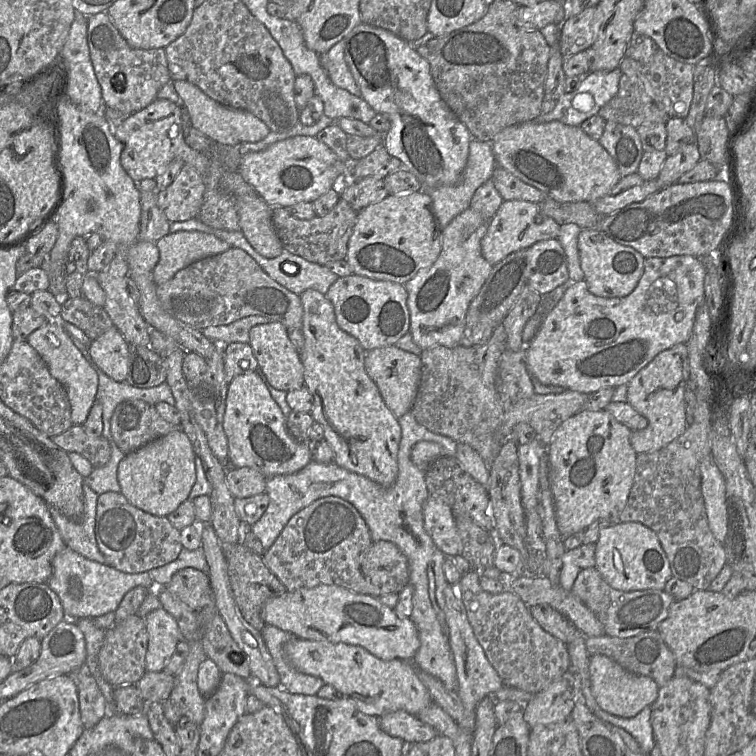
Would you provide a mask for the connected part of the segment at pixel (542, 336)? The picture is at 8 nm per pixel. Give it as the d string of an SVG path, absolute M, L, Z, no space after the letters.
M675 255L645 258L644 272L635 289L621 298L604 298L592 294L586 281L572 283L559 302L545 316L531 342L524 347L526 367L533 380L586 394L606 387L618 387L629 381L653 358L678 343L687 343L698 308L705 303L706 268L701 258Z

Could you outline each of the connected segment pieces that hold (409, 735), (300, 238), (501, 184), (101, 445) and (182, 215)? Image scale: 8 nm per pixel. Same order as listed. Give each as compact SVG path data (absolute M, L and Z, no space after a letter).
M390 712L378 717L378 721L382 731L400 738L406 744L427 742L438 735L435 729L422 722L418 715L395 716L395 712Z
M340 198L335 207L326 215L316 215L309 220L300 220L291 216L284 207L273 207L271 214L274 229L285 250L309 262L325 265L346 259L348 242L358 213L346 200Z
M496 167L492 181L498 193L505 200L524 200L539 203L547 196L537 188L526 184L509 171Z
M74 425L50 438L67 453L77 452L82 455L94 468L105 466L111 456L111 448L106 439L103 436L88 435L82 425Z
M185 164L174 181L157 193L157 203L170 222L197 219L205 190L197 170Z

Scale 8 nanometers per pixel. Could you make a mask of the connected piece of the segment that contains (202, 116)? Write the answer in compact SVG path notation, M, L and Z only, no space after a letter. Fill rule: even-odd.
M175 80L173 84L189 114L192 125L217 144L234 146L241 143L256 143L270 133L268 126L252 113L224 106L190 82Z

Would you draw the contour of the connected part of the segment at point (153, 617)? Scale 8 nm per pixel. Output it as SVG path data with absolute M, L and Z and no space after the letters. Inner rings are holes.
M163 608L148 613L144 621L148 633L146 671L161 672L182 640L181 633L173 616Z

